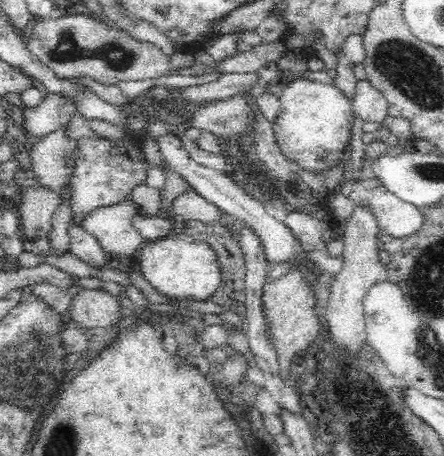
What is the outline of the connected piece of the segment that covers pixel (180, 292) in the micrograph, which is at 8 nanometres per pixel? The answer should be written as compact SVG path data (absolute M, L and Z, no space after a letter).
M167 236L166 238L159 238L151 242L146 241L139 250L137 259L141 273L149 284L155 288L158 293L173 300L207 300L210 295L213 295L217 291L217 288L222 282L220 265L217 261L218 256L209 243L201 240L192 239L191 241L187 241L183 237Z

